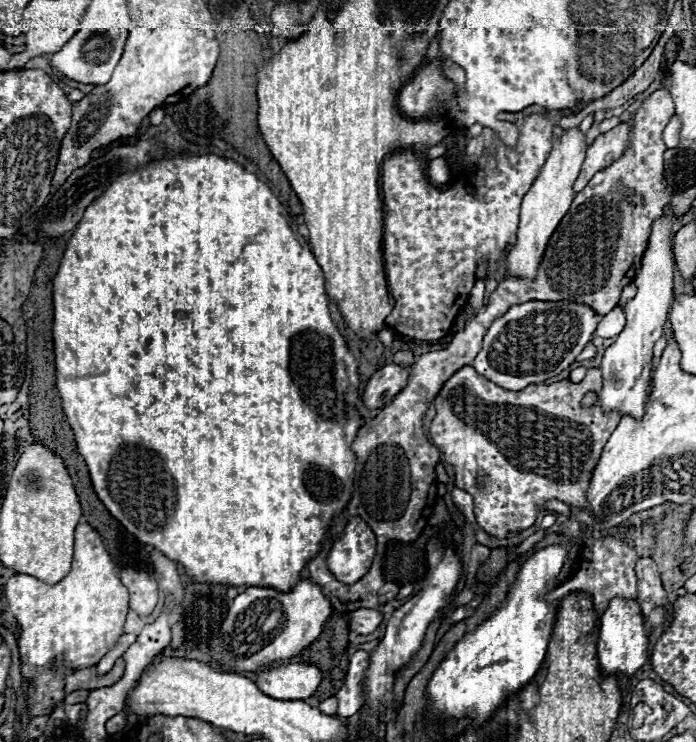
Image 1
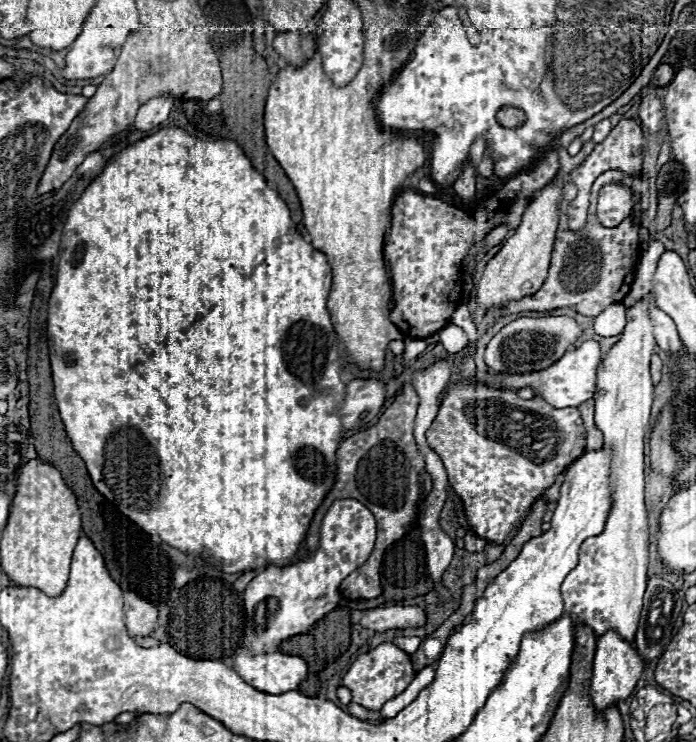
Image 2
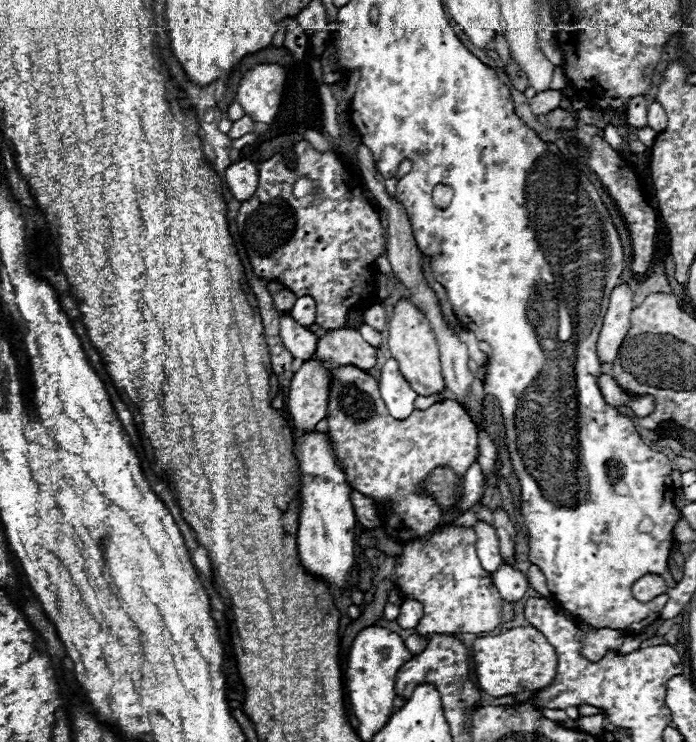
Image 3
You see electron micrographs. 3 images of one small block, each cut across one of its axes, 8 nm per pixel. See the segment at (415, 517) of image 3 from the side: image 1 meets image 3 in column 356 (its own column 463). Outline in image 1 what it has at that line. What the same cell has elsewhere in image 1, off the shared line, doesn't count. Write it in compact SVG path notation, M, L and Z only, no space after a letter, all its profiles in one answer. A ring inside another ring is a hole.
M466 366L466 368L458 370L458 372L442 386L442 390L438 392L436 402L434 402L434 404L436 404L436 416L434 416L432 424L430 424L430 432L428 432L428 434L430 434L430 440L434 442L434 446L438 446L438 450L442 452L446 464L450 464L450 466L454 468L454 474L456 474L456 488L468 492L468 494L474 498L474 514L476 514L476 520L478 520L478 524L480 524L490 536L502 540L502 538L506 538L506 534L512 532L512 530L524 530L524 528L532 526L534 520L536 520L536 516L538 516L538 512L540 512L540 506L542 506L546 500L550 500L550 498L558 498L558 500L562 500L562 502L566 502L566 504L572 504L572 506L586 506L584 490L586 490L586 486L588 486L588 478L590 478L590 474L592 474L592 470L594 470L594 466L596 466L596 462L598 462L598 458L600 458L600 452L602 452L604 444L608 442L610 434L616 430L616 426L618 426L618 422L620 422L620 416L612 416L612 414L606 416L606 414L602 414L602 410L600 410L598 404L594 404L594 406L588 408L588 410L580 406L580 400L582 400L582 396L584 396L586 392L600 392L600 388L602 388L602 376L600 376L600 370L598 370L598 368L590 368L588 374L586 374L586 378L584 378L582 382L578 382L578 384L572 384L570 380L560 380L560 382L550 384L550 386L528 386L528 388L524 388L524 390L512 392L512 390L504 390L504 388L496 386L492 380L488 380L488 378L484 378L484 376L478 376L478 372L476 372L472 366ZM476 390L492 390L492 396L476 396L476 394L478 394Z

